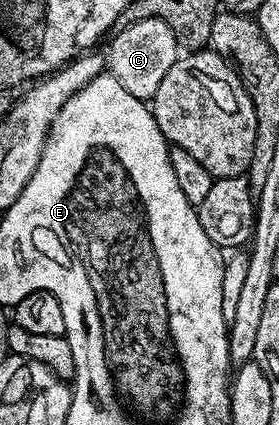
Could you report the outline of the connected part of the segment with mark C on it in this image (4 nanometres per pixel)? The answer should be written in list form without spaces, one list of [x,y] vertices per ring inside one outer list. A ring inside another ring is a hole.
[[[149,18],[127,25],[127,29],[116,32],[112,39],[113,44],[107,50],[108,70],[117,78],[119,85],[131,93],[131,97],[152,100],[155,89],[159,89],[163,77],[167,77],[167,69],[178,61],[179,48],[175,34],[163,20]]]

